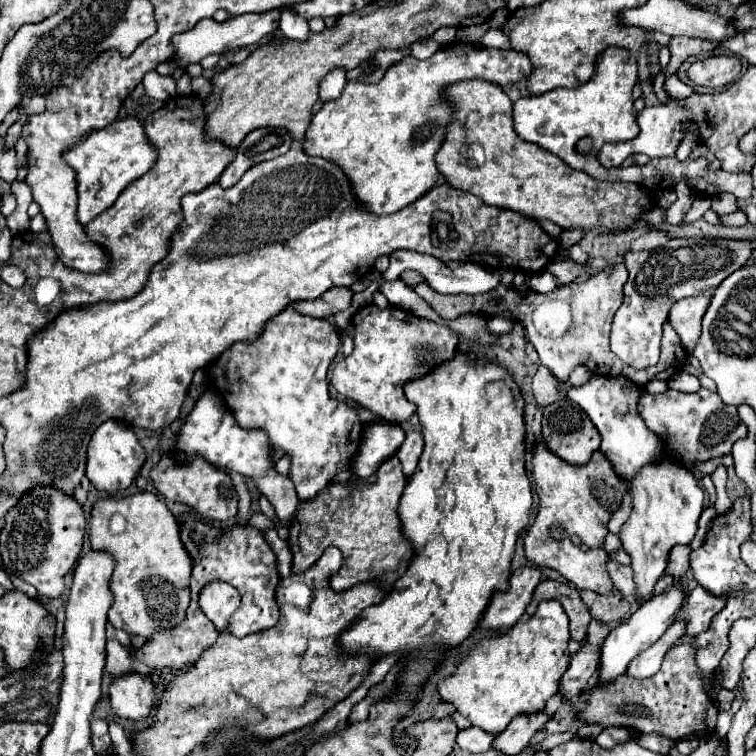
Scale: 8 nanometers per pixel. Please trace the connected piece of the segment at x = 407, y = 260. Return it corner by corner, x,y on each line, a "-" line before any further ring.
394,251
390,255
390,267
384,271
384,279
398,279
402,271
418,271
432,289
440,293
466,293
466,295
478,295
478,293
488,293
500,283
500,273
480,267
478,263
468,263
468,261
456,261
456,263
444,263
440,259
434,259
432,255
416,253
416,251

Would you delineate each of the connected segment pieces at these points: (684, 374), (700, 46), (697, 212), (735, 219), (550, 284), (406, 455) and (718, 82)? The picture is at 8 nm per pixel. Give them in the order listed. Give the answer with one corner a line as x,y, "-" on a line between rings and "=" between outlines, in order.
676,371
670,379
668,379
668,385
672,389
678,389
678,391
684,391
684,393
692,393
692,391
698,391
700,389
700,381
690,375
688,371
=
672,37
672,41
670,41
670,49
672,49
672,59
670,59
668,73
676,73
676,69
682,65
682,61
684,61
686,57
696,55
696,53
700,53
700,51
716,49
716,43
712,43
712,41
704,41
704,39
=
696,197
692,203
692,209
686,213
686,223
692,223
696,219
702,219
704,213
710,209
710,199
708,197
=
738,209
738,211
734,213
721,216
720,221
724,226
739,227
747,222
747,216
742,209
=
540,271
532,275
532,289
538,293
550,293
556,289
556,285
558,285
558,279
550,271
=
408,431
402,447
398,449
398,459
402,461
404,475
412,475
414,473
414,469
418,465
418,459
422,455
422,449
424,449
422,435
418,431
=
716,55
696,61
688,69
690,81
706,87
722,87
740,75
740,61
730,55

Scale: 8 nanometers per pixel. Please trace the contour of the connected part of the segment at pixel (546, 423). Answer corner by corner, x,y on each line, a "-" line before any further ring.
562,399
556,401
552,405
548,405
544,409
544,417
542,417
542,439
544,445
562,461
570,463
570,465
586,465
592,457
594,451
598,451
600,447
600,433
596,431
594,425
590,425
592,421
588,419
588,415
584,415
584,411
580,407
576,407
576,403

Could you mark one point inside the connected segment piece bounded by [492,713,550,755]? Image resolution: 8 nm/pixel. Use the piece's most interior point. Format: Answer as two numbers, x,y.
519,732

